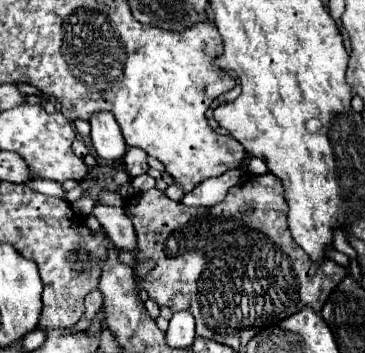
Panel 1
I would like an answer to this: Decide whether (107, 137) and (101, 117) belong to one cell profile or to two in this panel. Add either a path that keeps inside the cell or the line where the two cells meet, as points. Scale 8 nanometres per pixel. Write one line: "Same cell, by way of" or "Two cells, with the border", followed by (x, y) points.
Same cell, by way of (111, 127)

